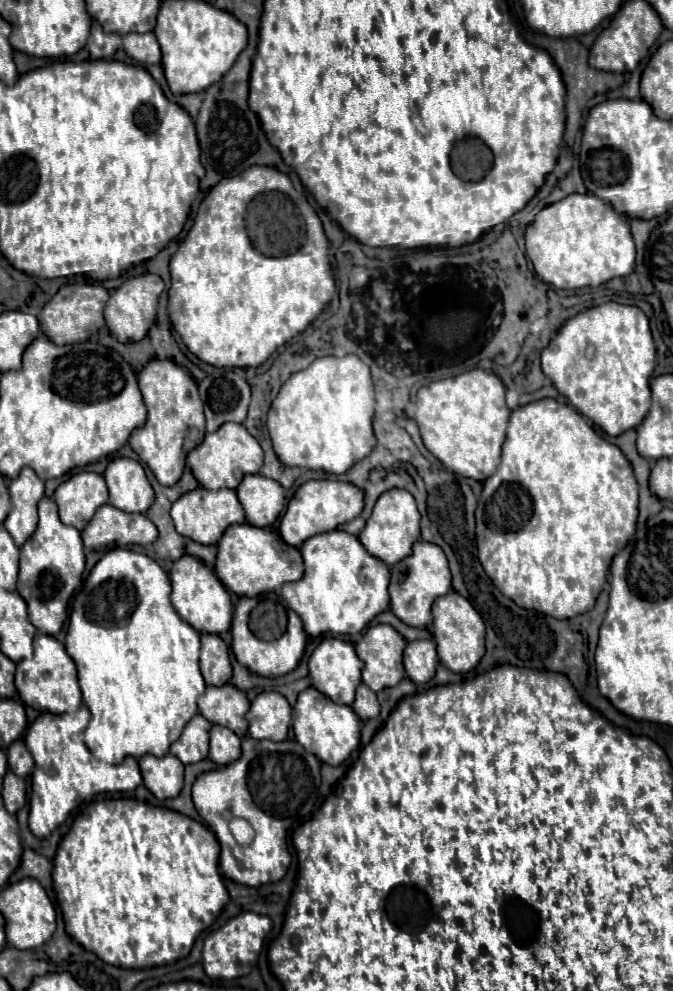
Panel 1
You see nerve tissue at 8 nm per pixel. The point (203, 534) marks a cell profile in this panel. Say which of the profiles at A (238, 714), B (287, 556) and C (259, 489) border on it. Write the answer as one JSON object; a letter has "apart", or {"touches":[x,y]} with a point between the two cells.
{"A":"apart","B":{"touches":[227,527]},"C":{"touches":[241,505]}}

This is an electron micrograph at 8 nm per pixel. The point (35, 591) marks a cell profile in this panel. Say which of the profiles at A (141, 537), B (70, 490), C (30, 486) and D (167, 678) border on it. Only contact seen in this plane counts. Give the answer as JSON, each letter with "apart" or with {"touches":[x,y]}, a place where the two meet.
{"A":{"touches":[82,541]},"B":{"touches":[61,519]},"C":{"touches":[36,522]},"D":{"touches":[70,599]}}

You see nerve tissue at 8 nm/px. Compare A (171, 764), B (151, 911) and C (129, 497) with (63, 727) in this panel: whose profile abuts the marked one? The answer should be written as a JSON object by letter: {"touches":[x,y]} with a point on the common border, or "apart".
{"A":{"touches":[138,764]},"B":{"touches":[101,796]},"C":"apart"}

